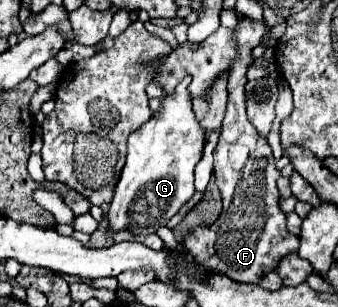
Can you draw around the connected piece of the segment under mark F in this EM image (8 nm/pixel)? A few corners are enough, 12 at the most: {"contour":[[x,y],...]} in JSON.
{"contour":[[239,21],[239,57],[213,175],[211,227],[181,249],[259,283],[299,249],[267,139],[245,115],[245,71],[265,23]]}

